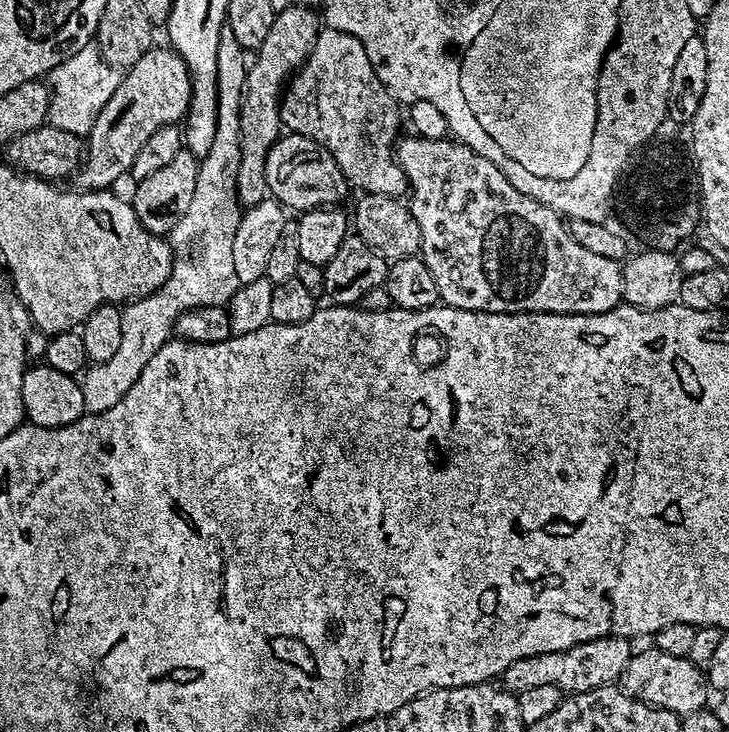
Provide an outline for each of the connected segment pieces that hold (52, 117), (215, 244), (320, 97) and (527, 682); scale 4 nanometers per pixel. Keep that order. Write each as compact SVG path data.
M95 43L87 44L82 50L78 50L78 54L66 58L48 73L48 120L58 130L66 130L81 138L87 137L98 114L106 106L106 102L110 102L114 90L118 90L121 79L121 69L113 68Z
M225 26L220 31L218 44L218 130L214 134L214 142L210 146L208 155L203 157L200 163L198 186L194 190L190 210L186 210L178 229L178 236L181 236L192 247L192 252L177 251L175 253L171 274L180 292L192 292L192 296L188 296L188 304L193 308L225 307L241 286L237 271L234 270L233 251L234 234L238 230L242 215L240 198L236 195L236 179L240 169L240 103L244 101L244 83L250 67L249 61L247 59L244 61L244 56L246 56L246 50L238 46L238 42L234 39L234 30Z
M325 27L323 31L321 31L320 36L316 40L316 46L308 56L307 62L305 62L303 68L299 69L299 71L293 75L282 97L282 122L287 128L287 131L305 140L312 140L316 144L320 144L326 148L328 153L338 162L338 166L344 172L344 176L348 179L349 185L351 185L353 189L364 188L360 190L363 190L365 193L373 192L374 194L400 198L409 191L408 179L404 174L404 169L400 167L397 157L394 155L394 149L398 144L396 131L400 128L400 120L402 124L401 105L398 103L396 97L393 96L390 89L386 86L382 86L378 74L374 72L374 66L370 62L370 58L366 58L366 50L362 46L362 42L358 42L356 36L340 32L337 28Z
M603 636L585 644L575 644L573 648L566 650L518 658L518 662L510 662L504 672L503 687L513 694L519 694L522 690L538 686L558 686L558 690L571 694L598 690L607 684L615 685L634 654L634 648L628 643L622 636Z

